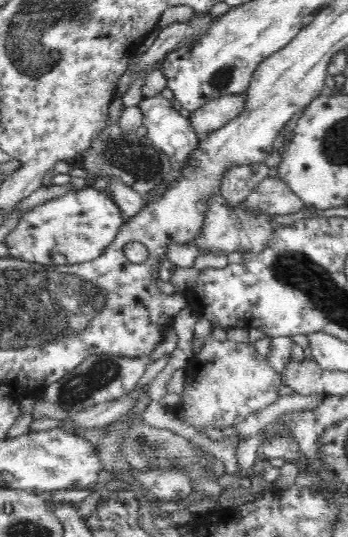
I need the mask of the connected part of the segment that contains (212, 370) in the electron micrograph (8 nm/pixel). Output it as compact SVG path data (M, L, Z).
M225 339L224 341L210 340L205 343L203 349L193 355L185 366L186 380L184 390L181 393L183 402L181 406L170 408L169 411L177 416L178 412L183 412L184 417L180 419L200 431L205 426L213 426L219 430L233 427L243 422L247 416L254 414L260 409L273 404L279 398L279 386L283 383L275 367L267 361L267 358L259 355L255 346L247 342L233 342Z

